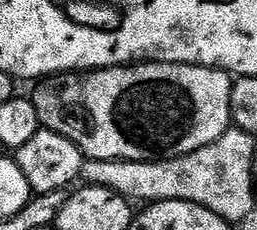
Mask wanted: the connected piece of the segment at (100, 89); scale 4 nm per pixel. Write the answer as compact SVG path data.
M134 63L124 67L102 67L92 71L78 71L76 73L62 73L46 78L36 84L37 92L31 95L31 102L37 109L37 121L42 128L62 135L71 141L89 159L103 161L123 161L124 163L158 163L160 159L177 159L180 155L190 155L200 147L206 147L216 141L219 136L230 130L231 120L229 106L231 105L231 89L233 79L229 72L219 71L216 67L196 67L186 63Z

